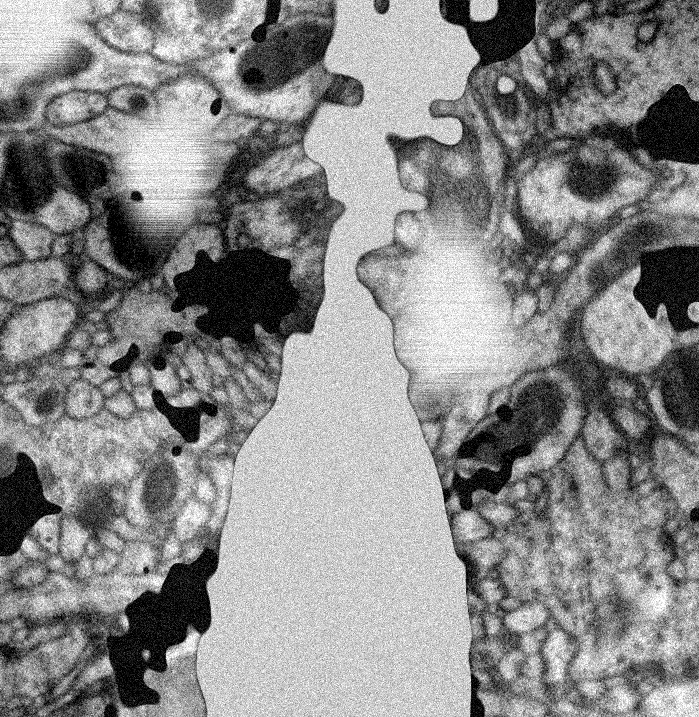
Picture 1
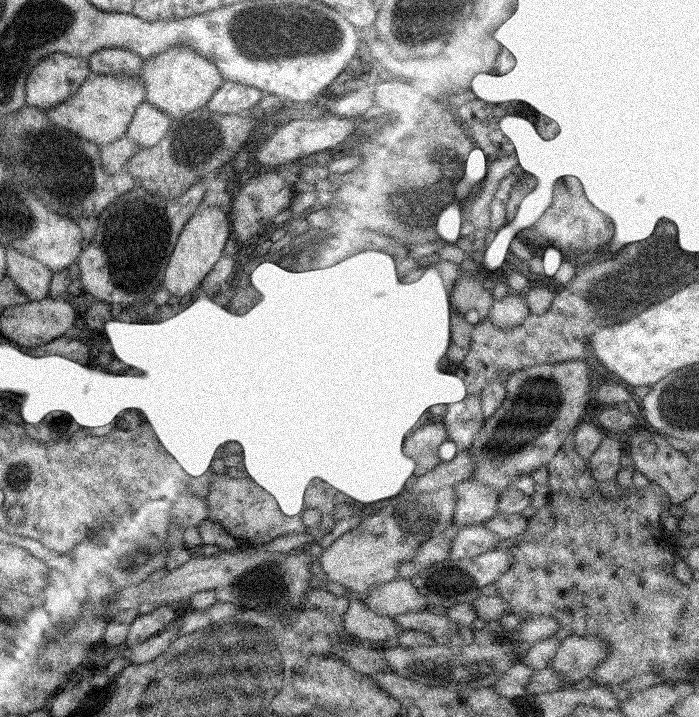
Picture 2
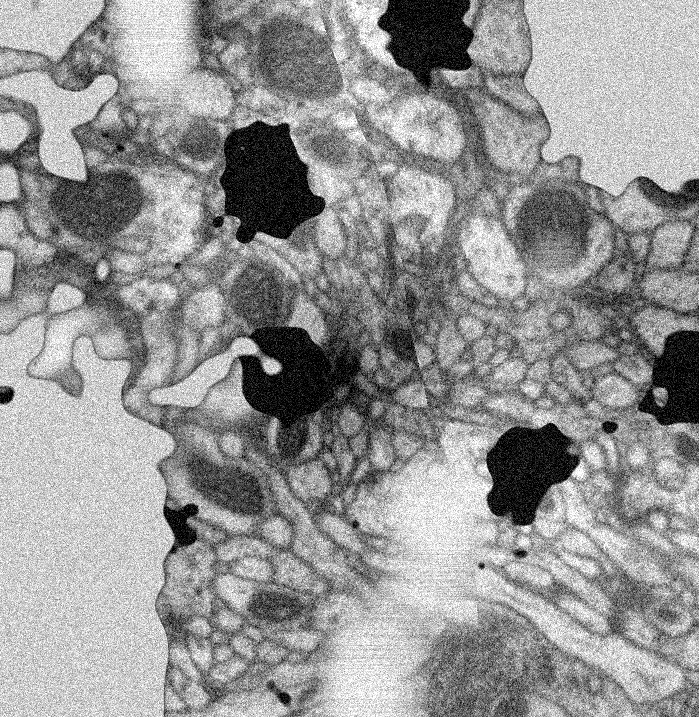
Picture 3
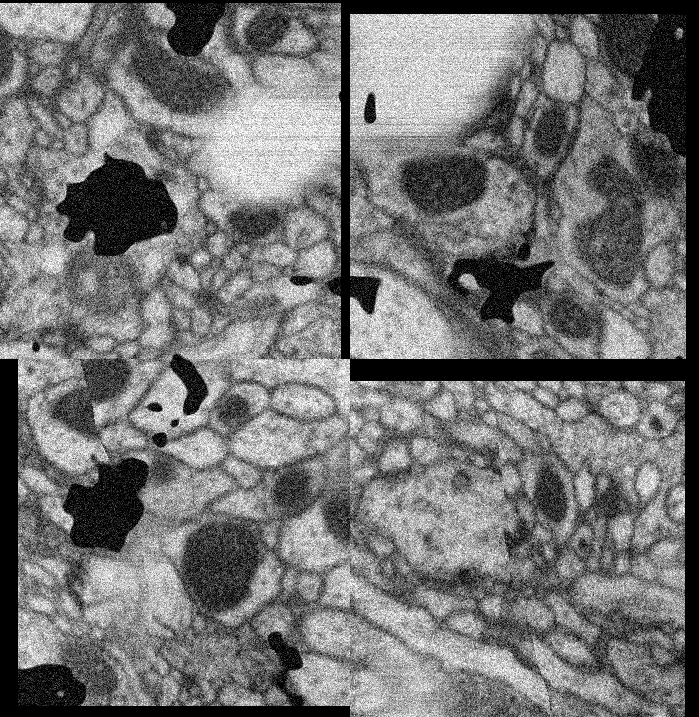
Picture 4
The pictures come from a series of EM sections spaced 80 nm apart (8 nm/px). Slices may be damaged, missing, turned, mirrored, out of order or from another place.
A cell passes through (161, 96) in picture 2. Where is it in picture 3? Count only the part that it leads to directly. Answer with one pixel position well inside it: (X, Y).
(512, 31)

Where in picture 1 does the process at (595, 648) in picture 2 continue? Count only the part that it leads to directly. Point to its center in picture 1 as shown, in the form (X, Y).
(558, 648)

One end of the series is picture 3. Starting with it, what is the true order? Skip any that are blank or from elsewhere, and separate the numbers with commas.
3, 4, 1, 2

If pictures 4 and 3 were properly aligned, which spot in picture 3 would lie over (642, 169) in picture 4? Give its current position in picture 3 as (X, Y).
(309, 153)

